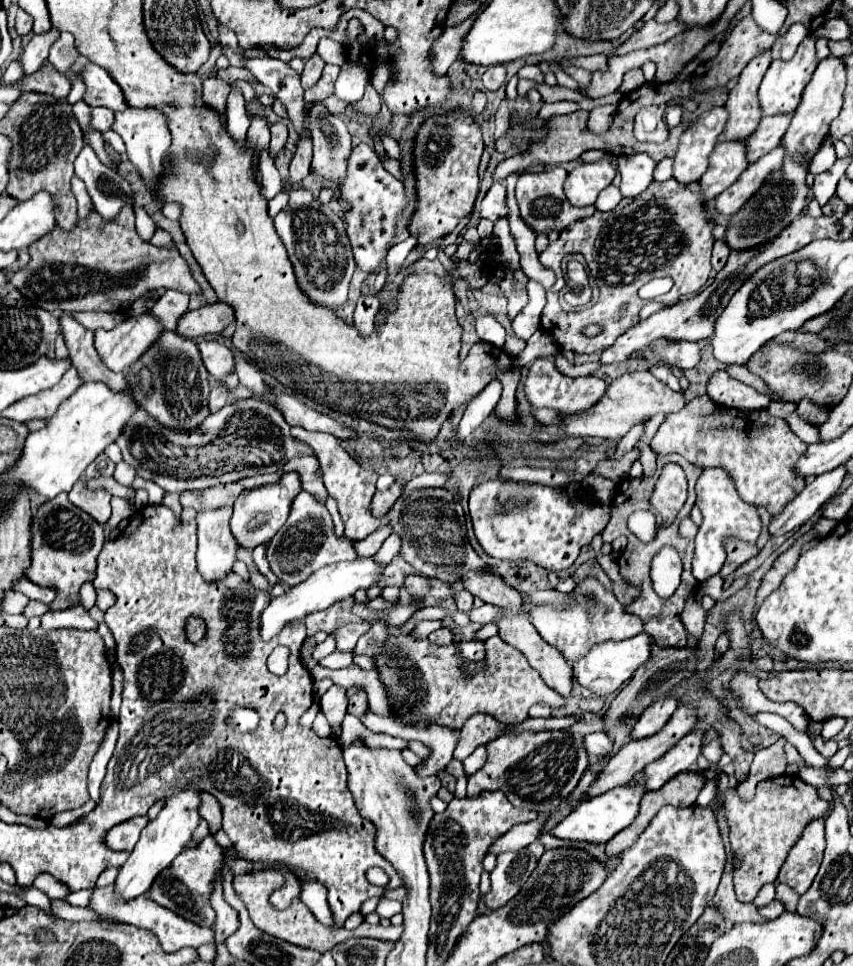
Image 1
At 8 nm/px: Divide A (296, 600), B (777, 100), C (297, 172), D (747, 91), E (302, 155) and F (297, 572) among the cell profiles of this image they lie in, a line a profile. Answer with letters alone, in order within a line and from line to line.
A
B
C E
D
F

